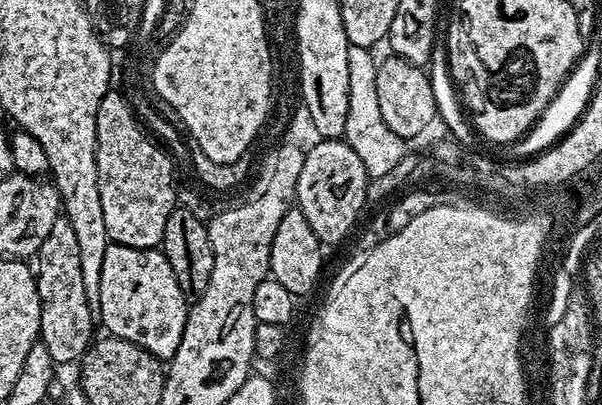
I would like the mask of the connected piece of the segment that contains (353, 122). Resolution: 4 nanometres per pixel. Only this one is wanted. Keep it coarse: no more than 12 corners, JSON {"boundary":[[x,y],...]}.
{"boundary":[[347,53],[345,142],[370,179],[390,173],[406,140],[383,121],[378,60]]}

